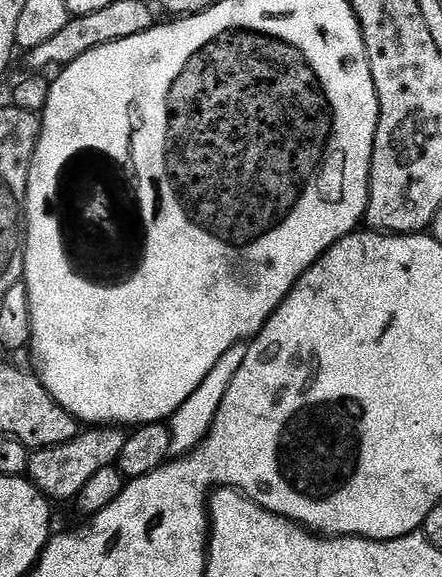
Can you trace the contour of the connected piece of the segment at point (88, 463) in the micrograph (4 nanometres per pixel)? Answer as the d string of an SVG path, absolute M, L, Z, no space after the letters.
M96 426L83 429L75 438L59 446L46 446L30 454L30 463L26 465L26 474L36 489L51 503L77 499L78 494L100 472L100 468L115 465L120 451L126 443L127 431L117 426Z

